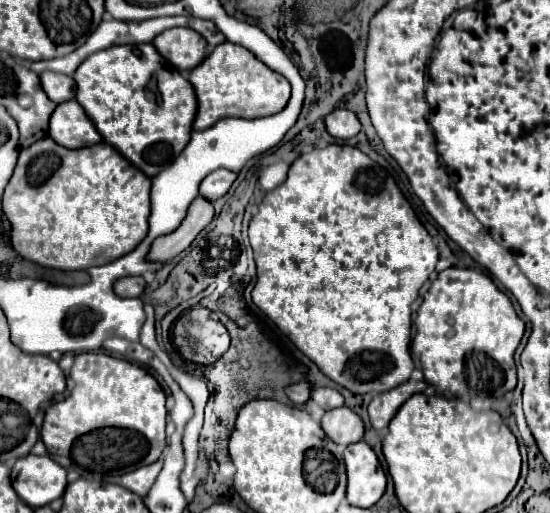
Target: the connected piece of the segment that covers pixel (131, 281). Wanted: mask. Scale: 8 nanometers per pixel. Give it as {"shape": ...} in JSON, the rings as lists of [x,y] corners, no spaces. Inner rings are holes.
{"shape":[[[128,276],[114,284],[114,292],[122,298],[136,298],[144,292],[144,286],[146,286],[146,280],[142,276]]]}

